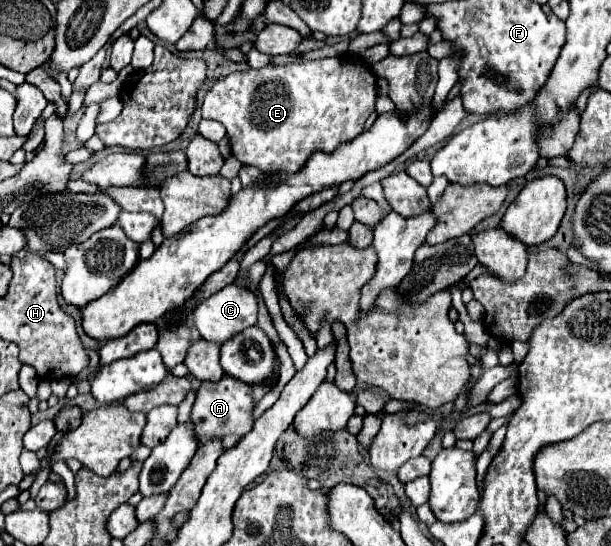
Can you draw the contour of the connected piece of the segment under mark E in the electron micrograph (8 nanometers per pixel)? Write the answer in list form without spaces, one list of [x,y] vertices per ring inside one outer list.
[[[351,54],[293,62],[287,66],[263,66],[259,70],[243,70],[225,76],[215,82],[203,100],[203,118],[221,122],[231,136],[231,152],[241,164],[255,166],[263,172],[297,172],[305,160],[317,152],[333,152],[341,142],[347,142],[363,132],[365,120],[375,112],[377,100],[377,76],[371,70],[371,64]]]

